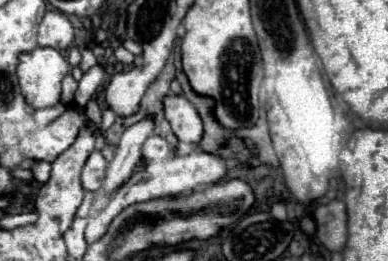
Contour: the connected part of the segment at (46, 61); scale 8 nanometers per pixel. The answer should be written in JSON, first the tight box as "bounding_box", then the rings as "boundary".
{"bounding_box":[17,48,71,110],"boundary":[[[35,48],[33,52],[21,54],[19,60],[21,62],[17,66],[17,76],[19,76],[19,86],[21,86],[21,92],[27,100],[27,104],[33,110],[57,106],[61,102],[61,80],[71,70],[67,60],[55,48]]]}

